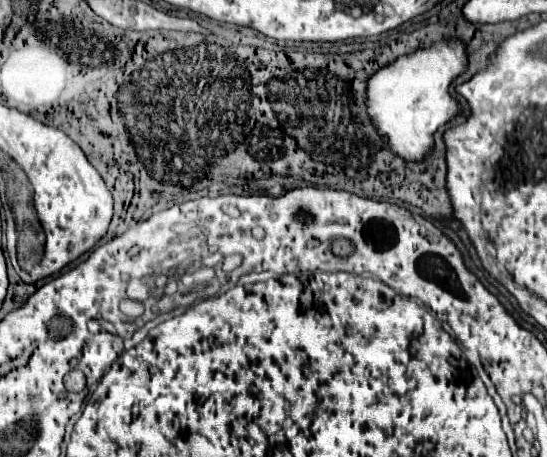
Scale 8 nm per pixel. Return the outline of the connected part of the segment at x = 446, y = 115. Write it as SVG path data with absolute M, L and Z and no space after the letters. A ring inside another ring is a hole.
M444 40L434 44L428 50L418 50L414 54L402 56L396 62L388 64L386 68L378 70L370 80L368 80L368 116L378 126L378 132L386 138L390 138L390 148L406 158L406 160L422 160L430 148L432 148L432 136L438 130L438 126L446 124L458 114L458 104L456 100L448 94L450 82L466 68L466 48L460 40Z

